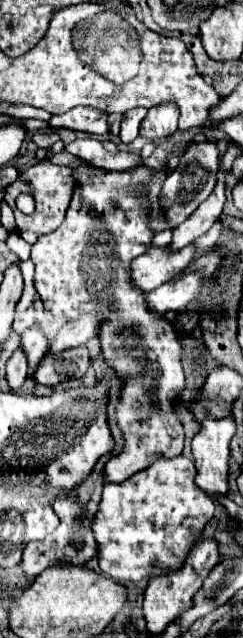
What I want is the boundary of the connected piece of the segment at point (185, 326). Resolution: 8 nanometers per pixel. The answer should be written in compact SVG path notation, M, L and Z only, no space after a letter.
M77 167L77 179L81 179L81 187L75 191L73 201L69 205L65 221L49 235L39 237L33 245L31 259L35 263L33 283L37 293L41 295L45 309L55 317L75 319L79 315L93 315L101 319L99 341L103 347L105 361L119 371L125 385L119 391L119 401L115 403L119 425L125 433L125 449L121 455L113 457L105 467L105 483L121 483L129 475L151 465L149 461L157 455L161 457L179 457L183 451L183 427L179 423L179 413L175 411L175 397L183 391L185 375L181 367L181 333L191 333L197 327L199 315L193 311L183 313L151 313L143 301L143 293L135 291L129 283L129 263L149 249L153 233L147 221L147 203L137 197L137 187L143 187L145 181L153 175L147 167L137 167L133 171L103 171L95 169L91 175L91 167Z

